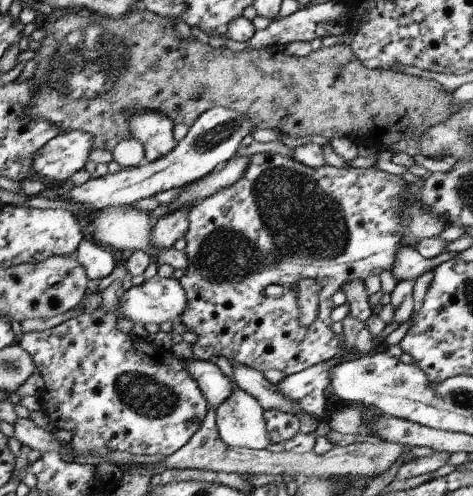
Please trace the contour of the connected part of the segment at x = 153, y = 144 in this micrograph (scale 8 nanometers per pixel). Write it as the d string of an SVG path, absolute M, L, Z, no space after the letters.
M133 111L126 120L128 133L144 148L142 162L166 155L176 143L172 137L173 121L157 111Z

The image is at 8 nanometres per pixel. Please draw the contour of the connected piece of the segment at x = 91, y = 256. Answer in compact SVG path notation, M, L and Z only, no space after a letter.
M92 239L81 240L73 256L83 267L89 281L99 281L114 270L115 261L109 253L109 249L101 246Z

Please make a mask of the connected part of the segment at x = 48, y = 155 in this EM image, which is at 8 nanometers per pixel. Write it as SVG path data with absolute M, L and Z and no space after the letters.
M87 131L59 133L49 139L33 156L32 171L39 180L66 182L73 172L83 168L92 148L92 136Z

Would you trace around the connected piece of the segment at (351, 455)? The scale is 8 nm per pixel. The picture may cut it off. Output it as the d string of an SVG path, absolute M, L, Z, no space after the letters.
M208 408L203 422L195 431L195 434L173 454L167 455L163 461L157 464L143 465L147 469L154 466L154 472L158 468L165 469L201 469L204 471L215 471L216 473L235 474L267 474L267 476L281 476L293 478L305 478L311 475L317 476L350 476L360 475L361 477L374 477L383 473L393 464L399 454L408 453L407 447L397 443L385 441L366 443L354 443L345 447L333 447L324 455L308 453L294 453L293 451L272 452L266 449L242 449L227 446L217 434L215 426L215 408Z

